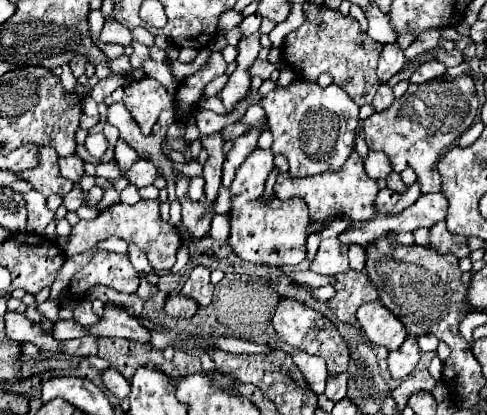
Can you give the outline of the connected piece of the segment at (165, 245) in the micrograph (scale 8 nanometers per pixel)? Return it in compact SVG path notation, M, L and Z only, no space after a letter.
M140 199L136 205L124 205L124 203L112 205L106 211L102 211L96 219L80 221L78 225L74 225L70 239L66 243L66 255L72 257L76 253L88 251L88 249L92 249L92 245L96 245L98 241L102 241L110 235L116 235L116 237L124 239L126 243L138 245L148 255L148 261L154 271L170 271L172 265L176 263L176 253L182 245L180 231L160 219L160 203L156 199L152 199L152 201Z

